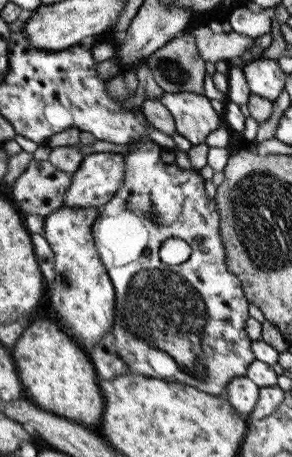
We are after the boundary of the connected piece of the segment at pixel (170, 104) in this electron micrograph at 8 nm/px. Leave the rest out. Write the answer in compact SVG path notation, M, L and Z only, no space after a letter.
M165 92L159 98L174 117L176 131L193 145L204 144L207 136L223 125L210 99L193 92Z

